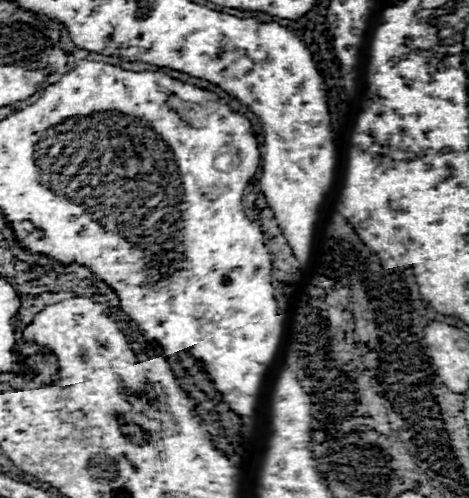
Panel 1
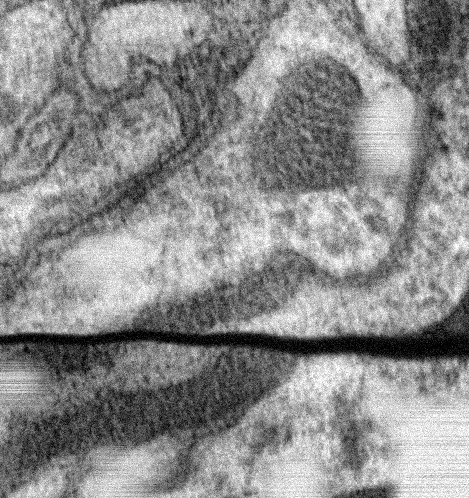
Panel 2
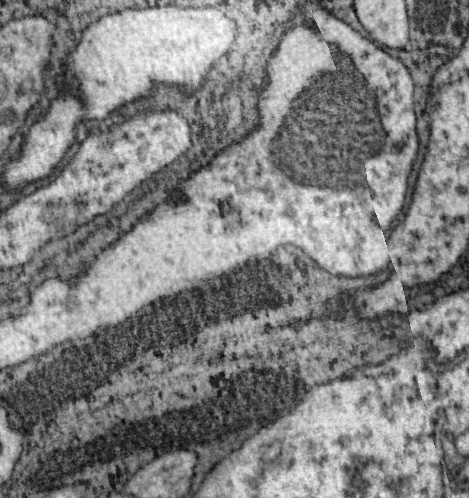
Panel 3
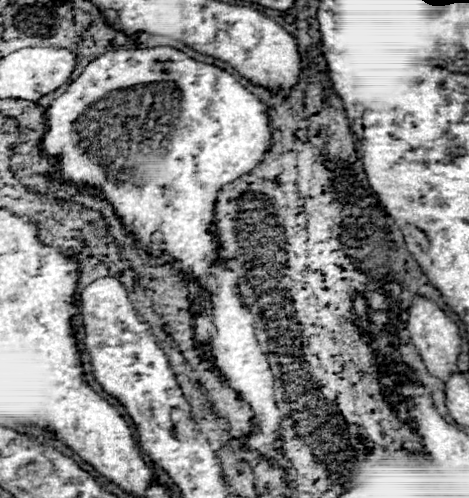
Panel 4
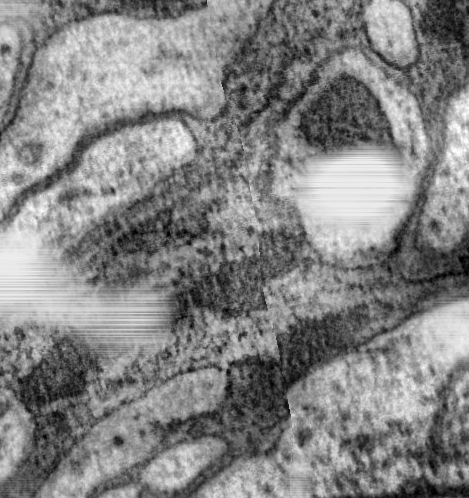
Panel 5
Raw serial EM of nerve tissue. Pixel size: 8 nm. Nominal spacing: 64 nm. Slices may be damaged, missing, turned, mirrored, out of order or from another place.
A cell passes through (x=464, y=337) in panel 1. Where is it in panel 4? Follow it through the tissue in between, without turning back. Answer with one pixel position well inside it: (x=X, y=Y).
(x=438, y=340)

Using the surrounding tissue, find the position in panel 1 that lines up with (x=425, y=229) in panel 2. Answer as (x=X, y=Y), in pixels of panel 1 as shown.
(x=213, y=61)

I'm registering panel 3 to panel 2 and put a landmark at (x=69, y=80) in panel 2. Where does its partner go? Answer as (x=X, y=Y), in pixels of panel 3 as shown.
(x=74, y=88)

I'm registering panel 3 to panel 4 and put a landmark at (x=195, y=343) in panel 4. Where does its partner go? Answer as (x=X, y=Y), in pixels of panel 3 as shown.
(x=141, y=236)

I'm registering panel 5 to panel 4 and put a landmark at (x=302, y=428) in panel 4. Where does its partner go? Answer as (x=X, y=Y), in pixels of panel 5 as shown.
(x=66, y=349)

